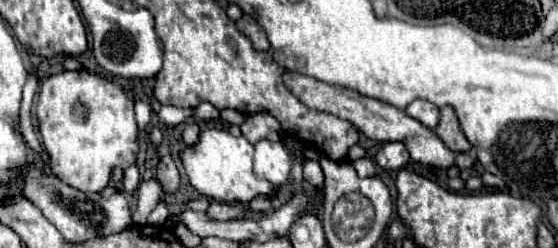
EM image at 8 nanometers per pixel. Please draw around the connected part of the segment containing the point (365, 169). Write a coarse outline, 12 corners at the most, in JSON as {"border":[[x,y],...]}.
{"border":[[357,159],[359,177],[373,177],[375,165],[371,159]]}

